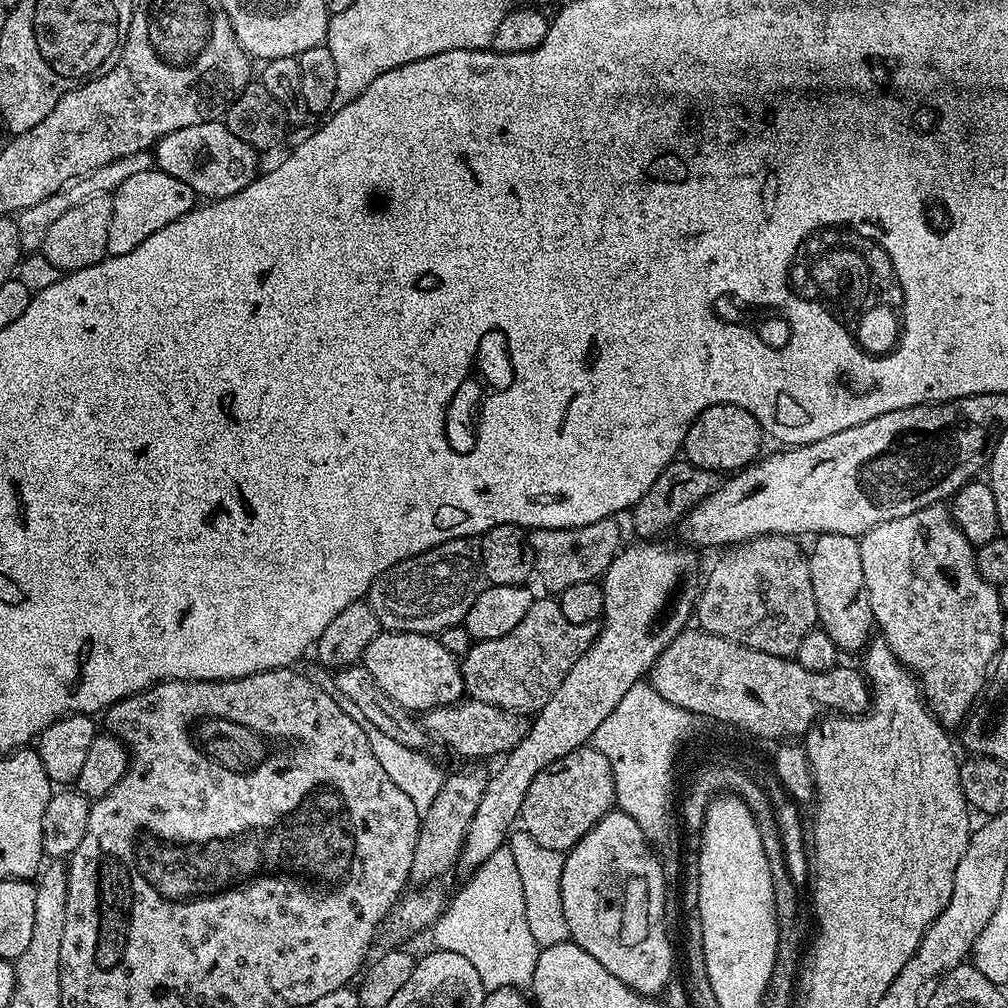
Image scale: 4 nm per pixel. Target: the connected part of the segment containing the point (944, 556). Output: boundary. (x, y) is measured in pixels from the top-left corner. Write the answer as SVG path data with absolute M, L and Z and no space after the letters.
M943 503L931 504L922 510L914 510L914 514L906 514L906 518L894 518L894 522L882 522L882 526L874 526L874 530L859 537L859 541L862 554L862 578L866 586L872 618L879 635L890 646L894 658L898 658L898 662L916 677L920 691L924 694L924 703L931 708L933 716L949 730L955 729L955 724L956 727L963 725L966 717L973 711L972 703L975 700L977 703L981 699L986 687L986 677L989 675L997 652L1002 647L1002 622L1006 619L1006 613L1000 609L997 585L986 582L986 578L978 574L976 548L966 538L966 534L962 534L960 527L953 522L951 511Z

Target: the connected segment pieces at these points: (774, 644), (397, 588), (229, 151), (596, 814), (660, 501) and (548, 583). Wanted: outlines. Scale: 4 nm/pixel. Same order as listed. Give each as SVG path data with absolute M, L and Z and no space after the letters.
M761 536L759 540L747 540L745 544L737 544L729 547L723 553L724 556L712 568L712 573L707 573L706 579L703 581L702 587L698 592L698 599L694 609L694 620L703 631L714 634L718 638L726 638L730 642L738 642L747 648L753 648L759 652L766 654L774 654L775 656L795 657L798 650L798 642L802 642L802 638L807 632L817 627L816 619L816 603L814 602L814 586L810 582L810 566L808 565L808 556L799 548L795 539L786 536Z
M471 539L451 540L439 544L437 548L426 550L417 556L398 562L390 570L386 570L370 586L366 602L374 614L378 614L381 629L393 632L426 632L439 634L448 627L459 625L464 615L474 606L478 594L486 587L480 549Z
M211 120L198 126L182 126L182 130L174 130L166 134L154 145L154 164L159 171L170 174L170 178L178 178L178 182L186 182L195 192L197 197L207 198L209 201L221 200L230 194L238 194L250 182L256 179L257 149L252 148L242 138L234 138L223 122Z
M585 746L536 775L534 782L530 782L530 790L526 790L518 820L521 825L524 823L523 831L534 842L546 846L546 850L567 853L601 818L613 811L615 802L610 762L596 748Z
M684 458L673 460L666 466L666 470L662 470L662 474L658 474L654 486L650 486L650 490L646 490L646 494L642 494L642 498L638 498L638 502L630 509L632 528L640 535L637 537L644 542L652 542L663 537L660 535L667 528L672 528L675 524L677 527L688 515L688 511L698 506L698 502L705 500L717 486L717 473L694 466Z
M609 518L573 528L531 529L528 537L534 550L535 579L540 579L552 594L558 594L566 590L566 586L574 586L578 582L599 581L622 550L620 528L616 522L615 519Z

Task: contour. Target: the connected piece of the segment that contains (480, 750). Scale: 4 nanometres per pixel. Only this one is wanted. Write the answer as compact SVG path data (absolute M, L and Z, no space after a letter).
M471 698L459 704L447 704L441 708L431 708L423 713L424 731L440 744L445 744L452 752L468 758L484 758L480 756L503 757L512 751L528 732L529 721L521 713L511 712L498 706L490 706L486 702L478 702Z

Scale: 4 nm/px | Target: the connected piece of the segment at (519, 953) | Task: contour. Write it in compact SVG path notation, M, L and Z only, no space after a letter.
M505 846L494 850L482 866L471 873L472 876L456 892L456 897L447 901L442 915L430 929L430 935L437 949L450 954L462 954L470 966L482 978L482 986L488 992L499 988L515 988L524 990L529 987L534 978L534 966L538 966L541 946L530 935L530 927L526 922L526 901L522 895L522 877L518 874L518 862L514 862L511 847Z

